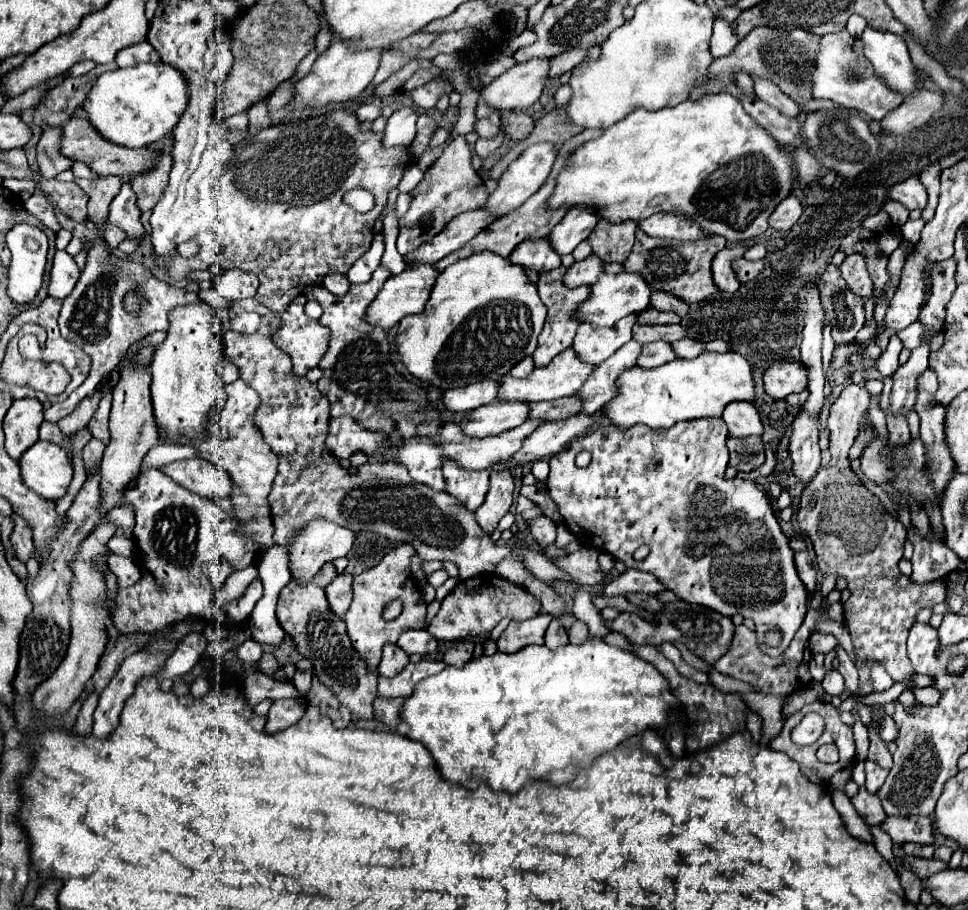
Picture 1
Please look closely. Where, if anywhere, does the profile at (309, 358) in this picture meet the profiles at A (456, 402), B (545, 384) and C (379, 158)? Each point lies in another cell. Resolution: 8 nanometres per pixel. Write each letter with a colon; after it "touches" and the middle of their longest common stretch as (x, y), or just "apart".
A: apart
B: apart
C: touches (289, 303)

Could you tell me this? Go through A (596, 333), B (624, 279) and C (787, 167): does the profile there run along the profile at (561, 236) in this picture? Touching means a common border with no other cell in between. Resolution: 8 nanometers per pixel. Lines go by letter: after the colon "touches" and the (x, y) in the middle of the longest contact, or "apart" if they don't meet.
A: apart
B: apart
C: touches (590, 205)

